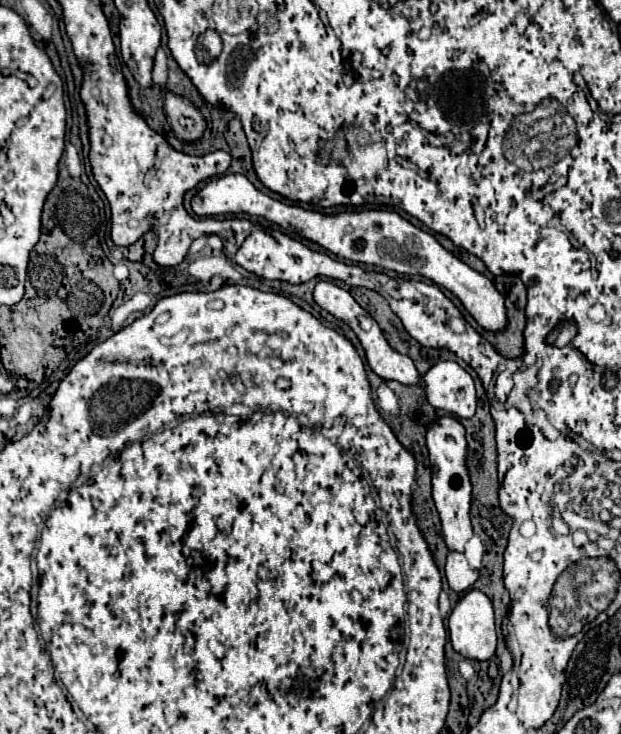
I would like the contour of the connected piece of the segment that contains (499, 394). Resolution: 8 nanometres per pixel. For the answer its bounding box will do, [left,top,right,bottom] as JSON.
[494,376,512,401]

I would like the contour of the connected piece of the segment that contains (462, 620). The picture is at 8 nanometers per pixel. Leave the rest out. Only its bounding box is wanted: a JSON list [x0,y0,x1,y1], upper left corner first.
[448,591,496,661]

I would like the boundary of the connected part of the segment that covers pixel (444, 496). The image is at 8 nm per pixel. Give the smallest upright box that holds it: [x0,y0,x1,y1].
[426,415,474,553]

